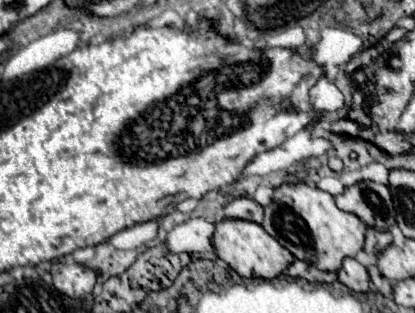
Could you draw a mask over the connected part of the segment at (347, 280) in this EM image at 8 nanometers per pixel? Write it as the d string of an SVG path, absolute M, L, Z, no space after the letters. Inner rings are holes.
M346 258L342 264L342 270L338 272L338 278L344 286L348 286L354 292L360 294L368 294L370 292L370 276L366 272L366 268L354 260L354 258Z

